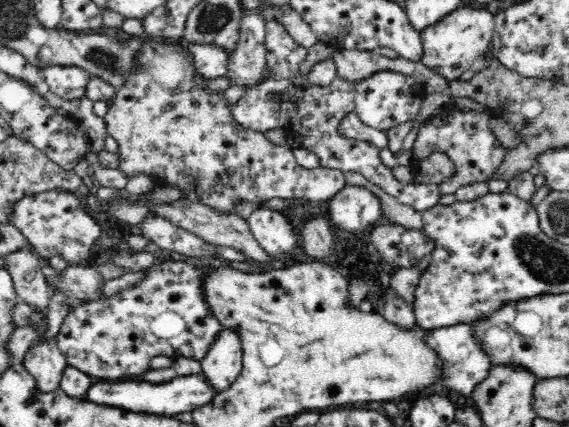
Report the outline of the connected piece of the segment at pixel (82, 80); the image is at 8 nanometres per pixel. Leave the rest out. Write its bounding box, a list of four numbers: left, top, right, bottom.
[41,66,93,101]

